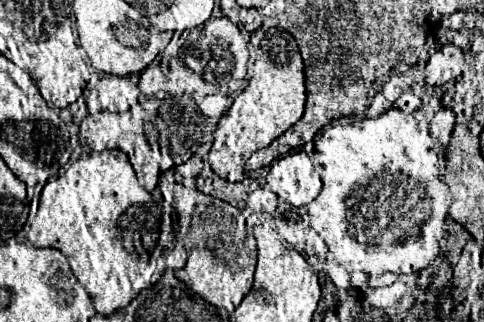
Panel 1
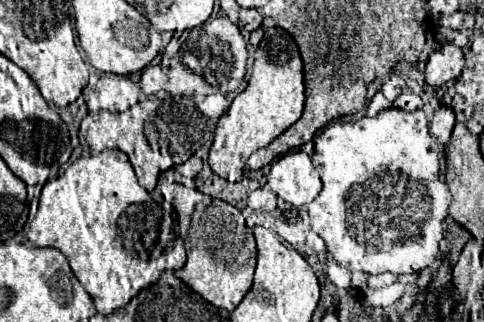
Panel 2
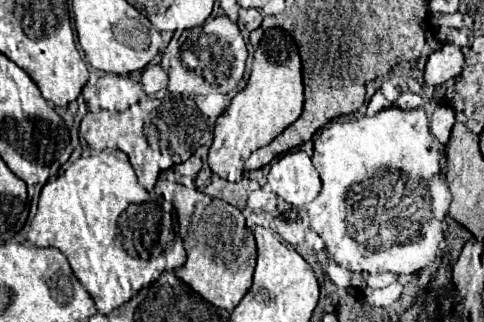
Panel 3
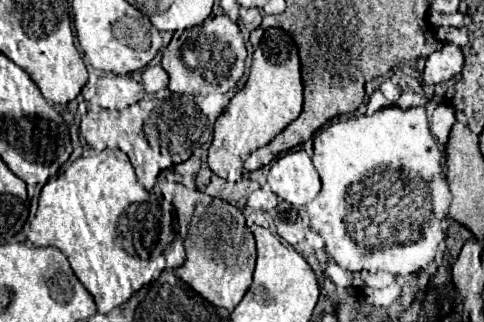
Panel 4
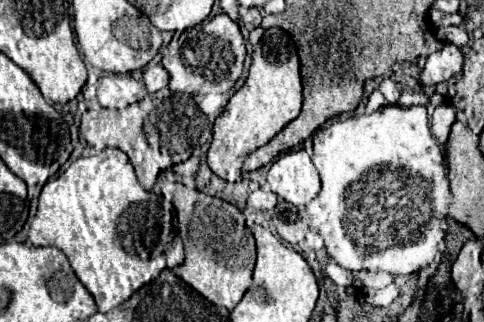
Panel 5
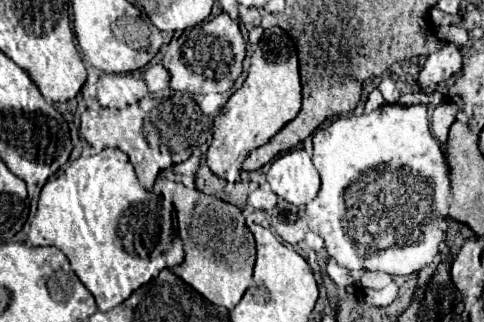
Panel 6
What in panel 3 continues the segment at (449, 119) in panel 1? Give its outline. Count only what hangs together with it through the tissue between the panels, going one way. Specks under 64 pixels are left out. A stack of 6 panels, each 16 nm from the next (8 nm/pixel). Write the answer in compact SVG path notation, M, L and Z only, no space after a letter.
M440 104L430 120L430 132L438 138L440 144L446 144L450 140L452 128L454 128L454 110L446 104Z

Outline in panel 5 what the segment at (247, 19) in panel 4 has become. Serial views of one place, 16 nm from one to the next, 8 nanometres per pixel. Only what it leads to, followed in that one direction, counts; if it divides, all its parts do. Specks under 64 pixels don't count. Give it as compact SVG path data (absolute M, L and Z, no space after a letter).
M242 8L240 10L240 20L246 26L246 30L254 30L262 22L262 14L258 8Z

